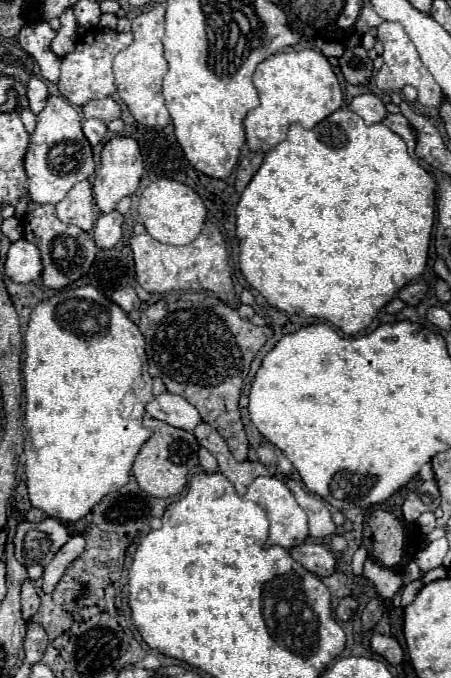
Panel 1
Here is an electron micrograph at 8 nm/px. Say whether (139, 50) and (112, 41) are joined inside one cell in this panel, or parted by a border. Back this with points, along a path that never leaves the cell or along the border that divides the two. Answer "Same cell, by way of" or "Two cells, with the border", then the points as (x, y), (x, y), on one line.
Two cells, with the border (116, 95), (117, 87), (112, 71), (113, 62), (120, 51), (123, 51), (133, 43), (131, 32)

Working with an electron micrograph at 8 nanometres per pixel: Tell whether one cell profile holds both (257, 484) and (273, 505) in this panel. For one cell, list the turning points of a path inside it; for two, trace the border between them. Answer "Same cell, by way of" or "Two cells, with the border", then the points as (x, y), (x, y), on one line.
Same cell, by way of (265, 495)

